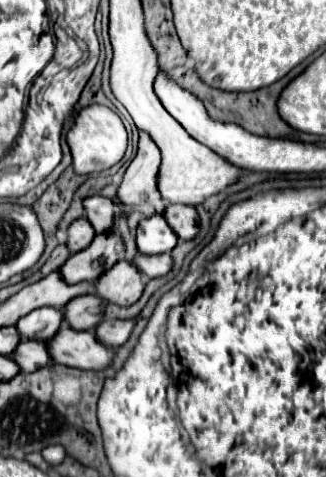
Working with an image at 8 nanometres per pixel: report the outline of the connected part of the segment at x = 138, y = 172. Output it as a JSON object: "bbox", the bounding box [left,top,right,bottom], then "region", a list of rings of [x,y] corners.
{"bbox":[117,131,165,213],"region":[[[139,131],[139,149],[137,149],[135,159],[131,161],[131,165],[125,171],[125,179],[117,191],[117,197],[125,205],[133,205],[133,207],[153,203],[157,207],[157,211],[163,213],[165,203],[161,201],[157,183],[155,183],[159,165],[161,165],[159,147],[145,131]]]}

